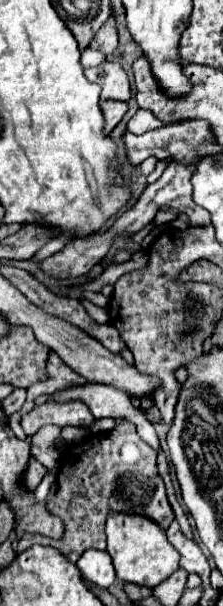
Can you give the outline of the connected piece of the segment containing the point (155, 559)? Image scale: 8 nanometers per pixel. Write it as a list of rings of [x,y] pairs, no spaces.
[[[109,511],[105,531],[107,531],[107,553],[113,559],[117,577],[125,583],[157,587],[175,571],[175,567],[179,567],[179,551],[167,541],[165,531],[145,515]]]

